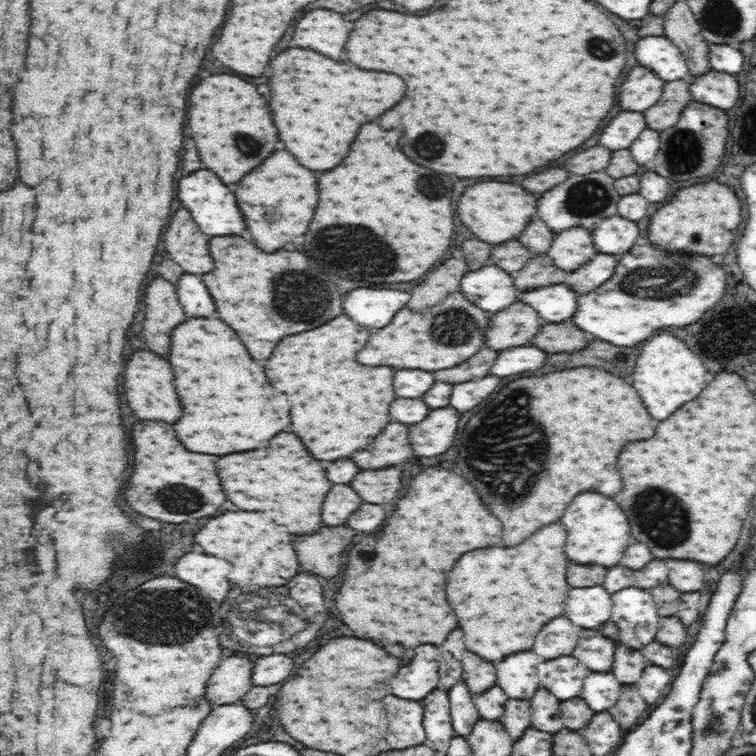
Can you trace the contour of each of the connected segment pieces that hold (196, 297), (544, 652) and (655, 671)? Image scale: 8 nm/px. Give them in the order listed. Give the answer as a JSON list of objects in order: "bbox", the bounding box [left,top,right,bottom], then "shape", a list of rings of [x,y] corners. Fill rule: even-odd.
[{"bbox":[176,274,216,318],"shape":[[[184,274],[176,286],[178,298],[188,318],[204,318],[216,314],[216,306],[206,286],[196,274]]]},{"bbox":[532,618,580,660],"shape":[[[554,618],[536,634],[532,650],[544,660],[568,656],[576,648],[580,630],[568,618]]]},{"bbox":[636,664,672,704],"shape":[[[647,664],[638,682],[636,682],[636,686],[647,704],[656,704],[662,696],[669,694],[670,682],[672,682],[672,678],[668,674],[668,670]]]}]

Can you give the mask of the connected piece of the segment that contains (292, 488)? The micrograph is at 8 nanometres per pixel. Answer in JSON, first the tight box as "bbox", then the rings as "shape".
{"bbox":[216,434,330,534],"shape":[[[278,434],[272,438],[272,444],[264,450],[248,450],[240,454],[220,456],[216,460],[216,470],[220,476],[220,484],[228,500],[240,510],[266,512],[276,520],[276,524],[286,526],[290,534],[314,534],[322,528],[320,508],[326,492],[330,490],[330,482],[326,478],[324,466],[316,462],[312,456],[300,456],[300,452],[288,452],[282,446],[274,446],[274,440],[292,440],[292,434]]]}

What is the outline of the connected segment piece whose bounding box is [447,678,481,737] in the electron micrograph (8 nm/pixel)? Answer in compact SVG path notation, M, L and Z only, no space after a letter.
M460 679L447 692L453 729L458 736L470 734L473 724L481 718L473 703L470 689L464 679Z

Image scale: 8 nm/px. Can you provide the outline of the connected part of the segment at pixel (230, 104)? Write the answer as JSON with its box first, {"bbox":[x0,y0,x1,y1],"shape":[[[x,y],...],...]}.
{"bbox":[188,74,280,184],"shape":[[[228,74],[202,78],[192,88],[188,96],[188,128],[204,166],[224,184],[240,182],[280,144],[264,96],[256,92],[254,84]]]}

